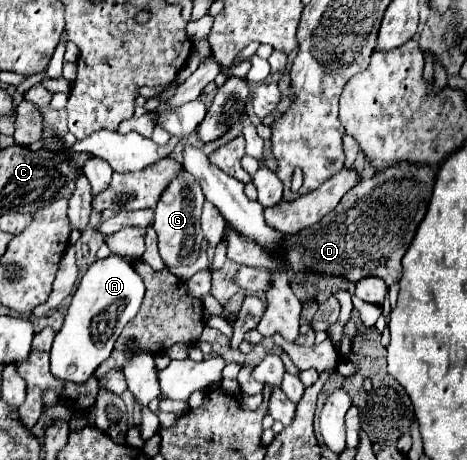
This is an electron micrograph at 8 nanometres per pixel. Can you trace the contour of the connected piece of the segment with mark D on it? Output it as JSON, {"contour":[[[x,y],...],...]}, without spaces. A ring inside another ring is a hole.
{"contour":[[[401,160],[369,178],[363,178],[321,222],[293,236],[287,234],[281,242],[279,254],[265,250],[257,240],[245,238],[227,226],[223,234],[227,258],[243,266],[265,268],[271,272],[285,268],[285,272],[295,276],[295,282],[301,282],[301,272],[313,272],[323,276],[343,276],[353,284],[357,284],[361,278],[377,276],[391,286],[393,282],[401,280],[401,258],[411,246],[413,236],[427,214],[439,166],[441,162],[429,166]]]}

